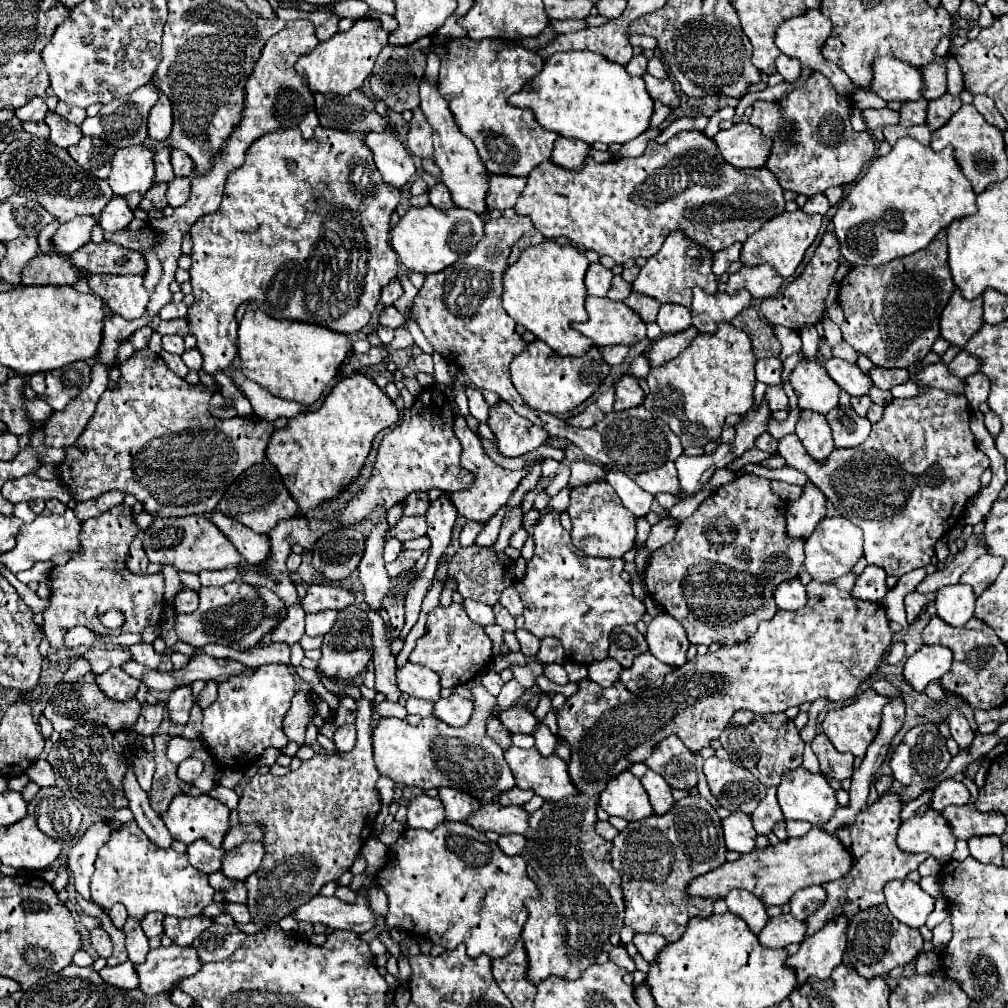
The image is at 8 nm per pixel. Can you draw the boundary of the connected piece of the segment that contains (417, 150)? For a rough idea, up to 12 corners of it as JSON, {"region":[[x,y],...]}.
{"region":[[420,107],[408,131],[408,149],[418,157],[432,157],[432,127]]}

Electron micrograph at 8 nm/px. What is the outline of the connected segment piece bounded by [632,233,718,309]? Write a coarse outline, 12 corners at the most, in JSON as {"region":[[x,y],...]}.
{"region":[[670,233],[632,293],[690,309],[692,287],[718,291],[712,253]]}

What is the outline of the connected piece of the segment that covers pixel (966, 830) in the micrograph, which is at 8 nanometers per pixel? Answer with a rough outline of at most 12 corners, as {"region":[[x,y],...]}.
{"region":[[950,805],[942,817],[956,839],[1002,835],[1006,819],[974,805]]}

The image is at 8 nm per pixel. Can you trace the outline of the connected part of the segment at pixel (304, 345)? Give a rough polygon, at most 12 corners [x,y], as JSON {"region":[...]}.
{"region":[[248,303],[242,373],[308,407],[350,351],[348,335]]}

